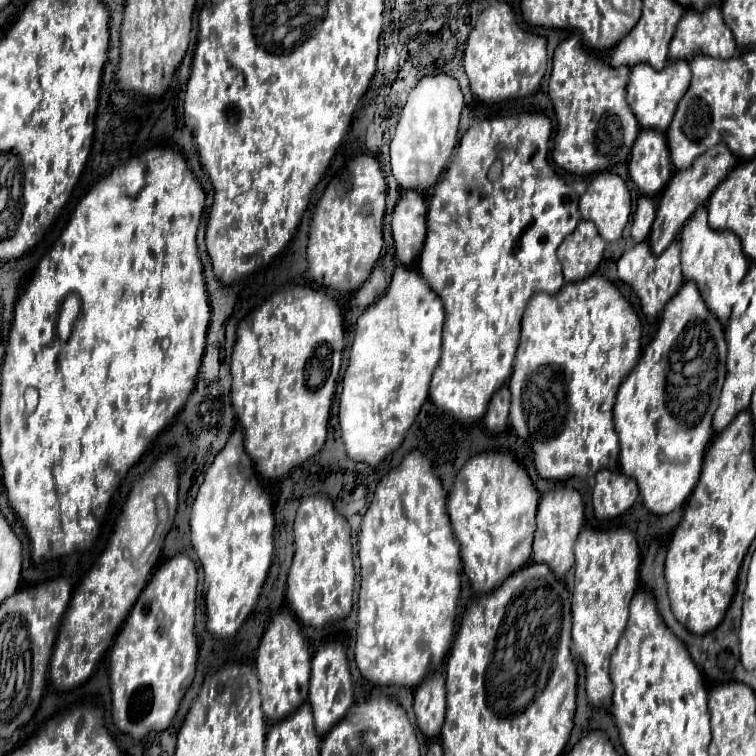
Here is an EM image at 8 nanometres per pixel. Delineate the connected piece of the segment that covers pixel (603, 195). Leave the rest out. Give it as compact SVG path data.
M600 172L580 198L580 212L584 220L596 224L606 242L618 240L632 212L626 182L612 172Z

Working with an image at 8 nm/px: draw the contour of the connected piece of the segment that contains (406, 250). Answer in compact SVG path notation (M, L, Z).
M404 190L402 198L398 200L392 212L394 248L402 264L416 266L428 230L426 214L428 214L426 198L416 190Z

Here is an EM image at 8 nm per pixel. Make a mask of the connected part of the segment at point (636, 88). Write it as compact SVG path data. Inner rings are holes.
M686 60L668 62L662 70L654 70L650 64L640 62L632 66L628 80L628 104L638 118L642 128L656 128L658 132L666 132L668 124L676 112L676 104L684 96L690 84L690 64Z

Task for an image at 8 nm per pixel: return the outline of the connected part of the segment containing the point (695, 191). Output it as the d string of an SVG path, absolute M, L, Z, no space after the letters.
M718 144L716 148L710 148L708 152L704 152L702 156L698 156L690 168L686 170L678 170L672 180L666 184L662 198L658 200L658 212L656 212L656 220L652 224L652 232L648 242L652 244L652 248L656 248L656 252L662 252L664 248L668 248L668 244L672 242L672 236L678 236L678 232L682 230L682 226L686 224L686 220L694 214L694 210L704 204L716 184L720 184L720 180L724 180L724 176L728 174L728 168L736 166L736 156L730 152L728 144Z

